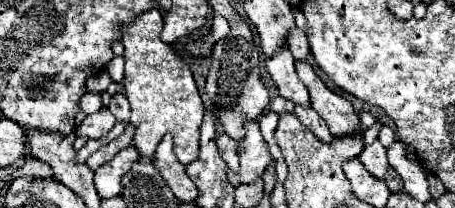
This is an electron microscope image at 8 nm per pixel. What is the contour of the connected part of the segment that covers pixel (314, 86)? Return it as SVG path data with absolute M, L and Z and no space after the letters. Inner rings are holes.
M295 61L295 67L311 93L311 107L325 119L329 131L335 137L359 137L361 125L353 105L345 97L329 91L307 61Z

